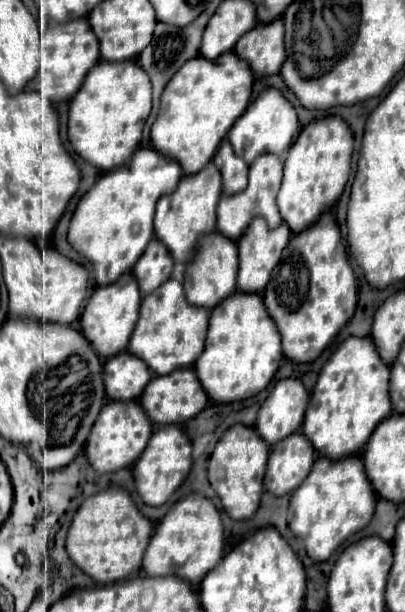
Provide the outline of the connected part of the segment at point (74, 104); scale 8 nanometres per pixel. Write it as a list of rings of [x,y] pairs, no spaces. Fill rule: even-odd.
[[[100,60],[86,76],[82,88],[70,102],[68,140],[72,148],[98,170],[110,172],[136,152],[142,140],[142,128],[152,108],[152,84],[146,72],[134,62]]]

